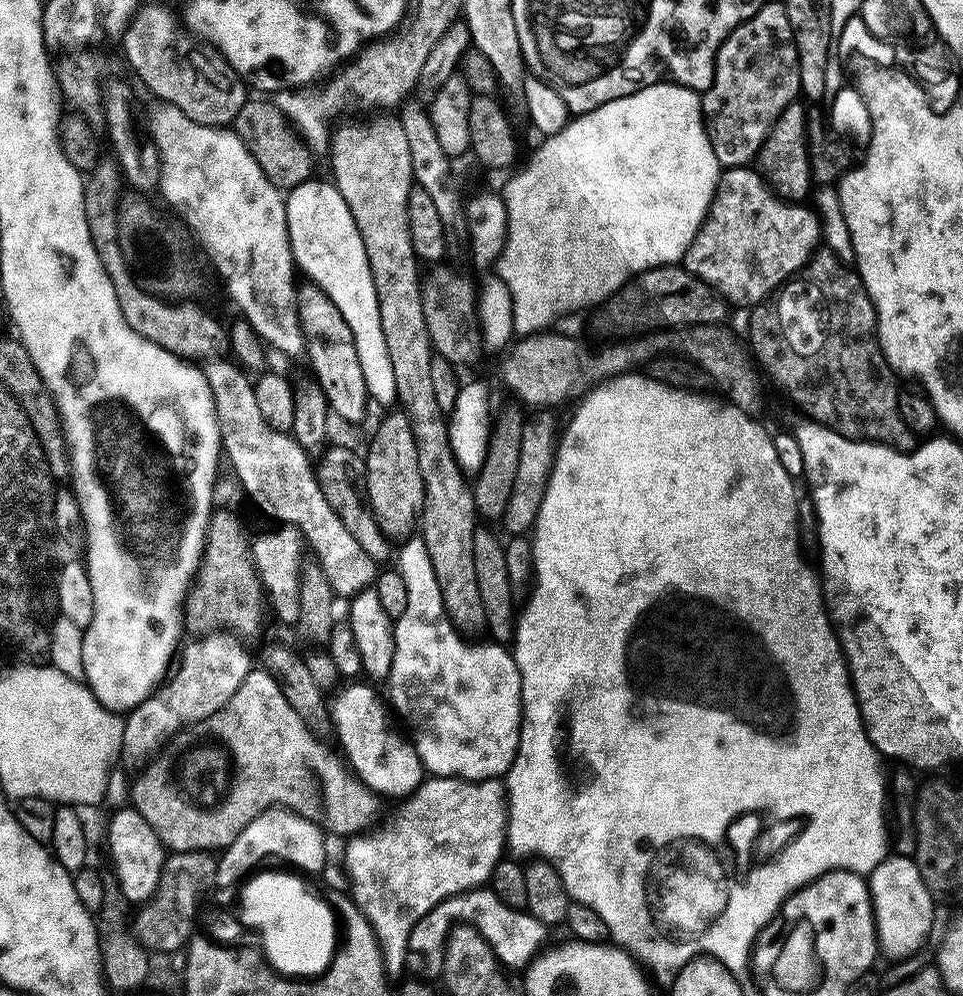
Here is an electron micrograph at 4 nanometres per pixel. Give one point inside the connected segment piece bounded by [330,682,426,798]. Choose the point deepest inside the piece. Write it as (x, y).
(381, 759)

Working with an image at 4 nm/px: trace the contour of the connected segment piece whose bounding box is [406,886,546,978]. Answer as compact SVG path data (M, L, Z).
M481 886L475 890L469 890L463 895L450 896L447 900L441 900L438 906L434 906L420 919L410 930L408 938L408 951L406 961L413 977L432 978L439 977L444 970L444 943L448 940L450 925L465 919L464 912L468 916L476 916L475 927L488 939L492 949L496 952L496 958L507 969L523 969L541 951L540 943L544 940L545 925L537 922L527 910L511 908L500 901L495 893L487 887Z

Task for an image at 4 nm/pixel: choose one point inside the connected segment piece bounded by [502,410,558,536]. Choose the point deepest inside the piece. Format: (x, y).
(530, 483)

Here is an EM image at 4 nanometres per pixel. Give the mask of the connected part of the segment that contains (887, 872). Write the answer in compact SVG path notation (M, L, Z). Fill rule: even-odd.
M896 855L896 864L887 858L867 877L867 884L876 884L872 898L872 912L880 912L876 920L879 947L888 958L903 958L925 947L924 939L932 928L932 904L934 897L928 893L915 859Z

